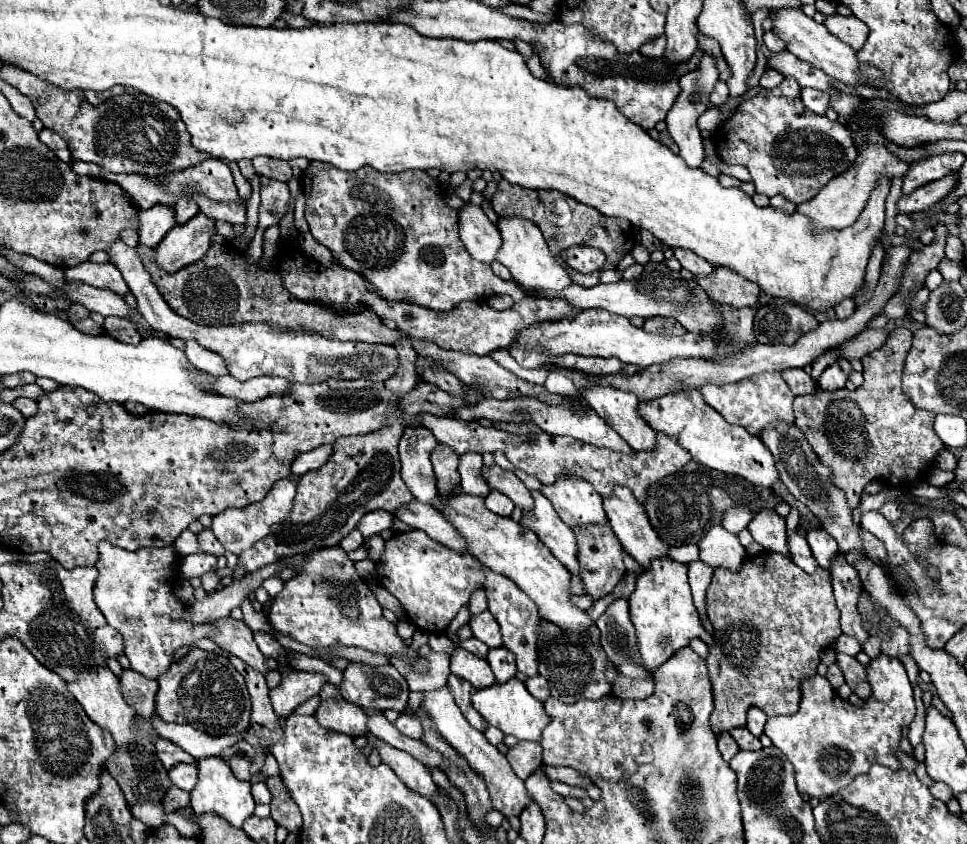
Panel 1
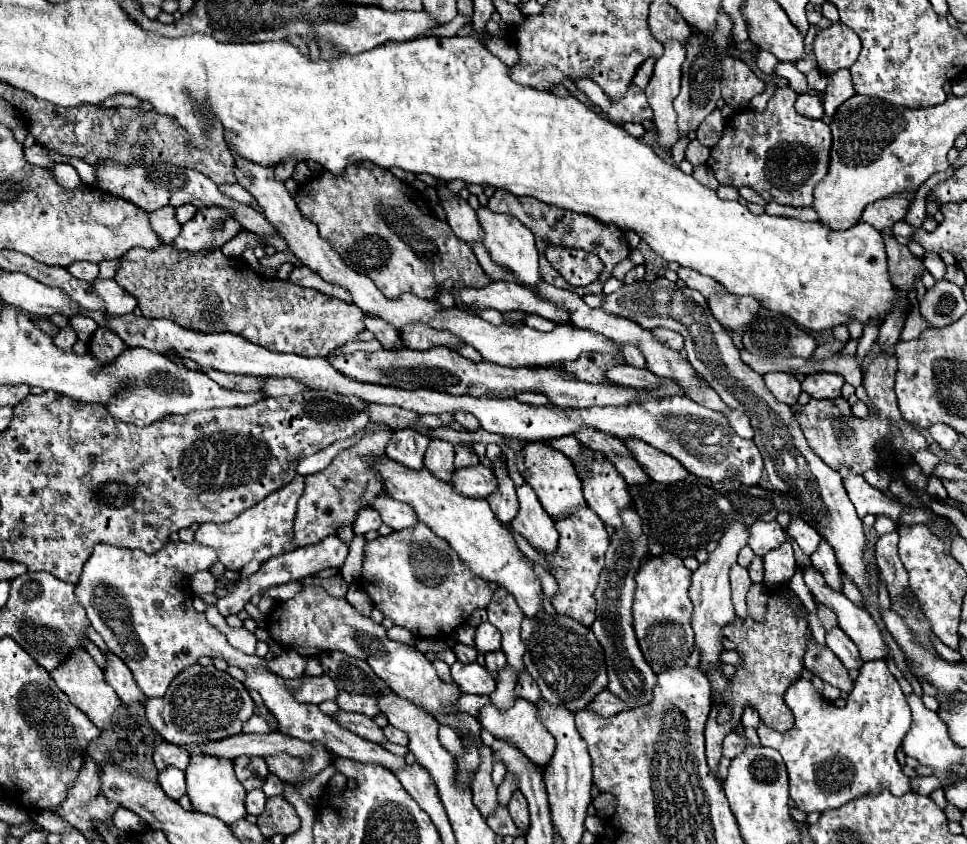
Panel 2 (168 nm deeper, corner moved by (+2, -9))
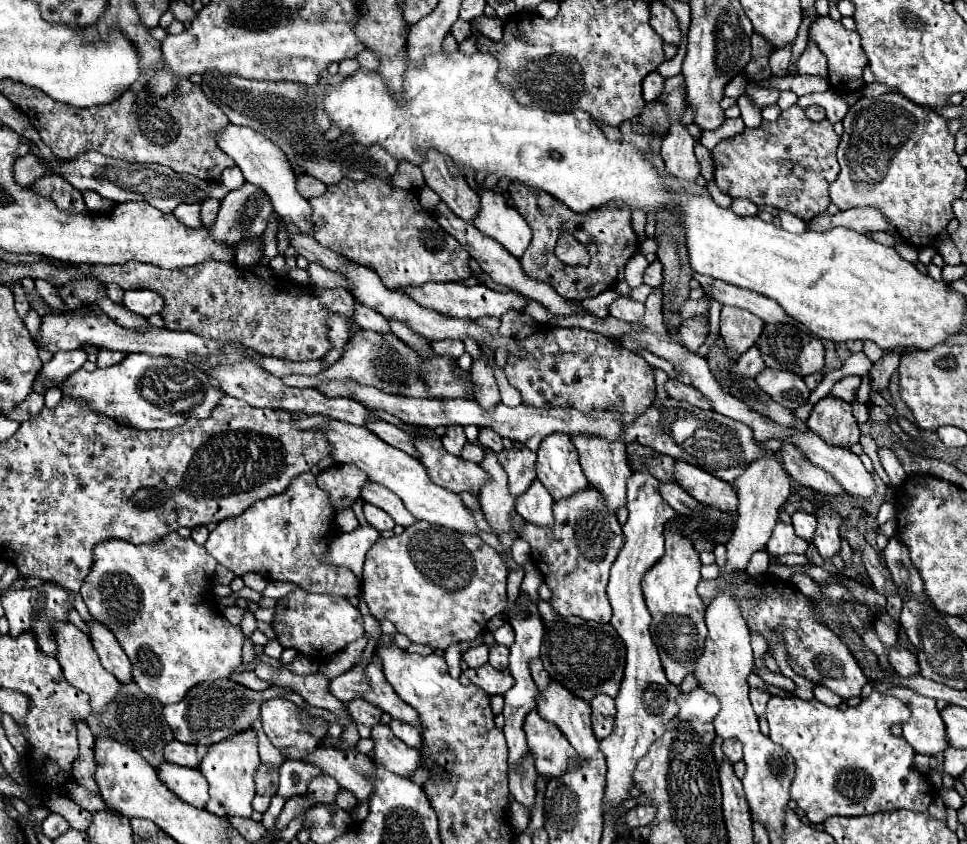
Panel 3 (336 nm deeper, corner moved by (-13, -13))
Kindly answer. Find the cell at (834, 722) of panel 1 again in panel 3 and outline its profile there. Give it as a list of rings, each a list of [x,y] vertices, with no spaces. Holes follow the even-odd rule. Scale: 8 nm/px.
[[[873,691],[867,699],[863,699],[857,707],[847,707],[845,711],[839,709],[839,707],[827,707],[823,705],[821,701],[817,699],[811,699],[811,701],[805,701],[805,699],[799,699],[799,697],[771,697],[769,703],[767,703],[767,721],[769,721],[769,739],[781,747],[785,747],[793,759],[795,759],[795,779],[791,783],[791,799],[807,813],[807,819],[811,823],[823,823],[825,819],[829,817],[835,817],[835,815],[847,815],[847,817],[857,817],[857,815],[869,815],[869,813],[877,813],[877,811],[891,811],[891,809],[909,809],[909,811],[927,811],[931,799],[933,799],[933,791],[931,791],[931,785],[927,783],[927,779],[913,767],[913,757],[915,757],[915,751],[911,749],[911,745],[903,739],[903,737],[897,737],[891,733],[891,727],[893,725],[903,725],[911,719],[911,709],[907,703],[899,701],[897,697],[891,697],[891,695],[885,695],[885,693],[879,693],[879,691]]]

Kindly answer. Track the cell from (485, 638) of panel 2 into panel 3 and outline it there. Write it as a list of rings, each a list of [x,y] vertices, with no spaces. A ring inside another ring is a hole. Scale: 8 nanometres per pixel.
[[[505,623],[505,625],[499,627],[499,629],[495,629],[495,631],[493,631],[493,637],[495,637],[495,641],[497,641],[499,645],[505,645],[505,647],[511,647],[513,641],[515,641],[515,633],[513,633],[513,627],[511,627],[509,623]]]

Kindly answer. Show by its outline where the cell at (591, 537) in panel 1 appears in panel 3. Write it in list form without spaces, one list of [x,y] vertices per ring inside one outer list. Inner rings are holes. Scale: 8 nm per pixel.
[[[591,487],[567,503],[553,503],[555,527],[531,527],[523,525],[519,537],[531,545],[531,559],[537,561],[545,583],[553,591],[549,603],[563,617],[577,615],[595,623],[609,623],[611,605],[605,593],[609,581],[609,569],[623,545],[623,531],[615,515],[603,507],[603,497],[595,495]]]

